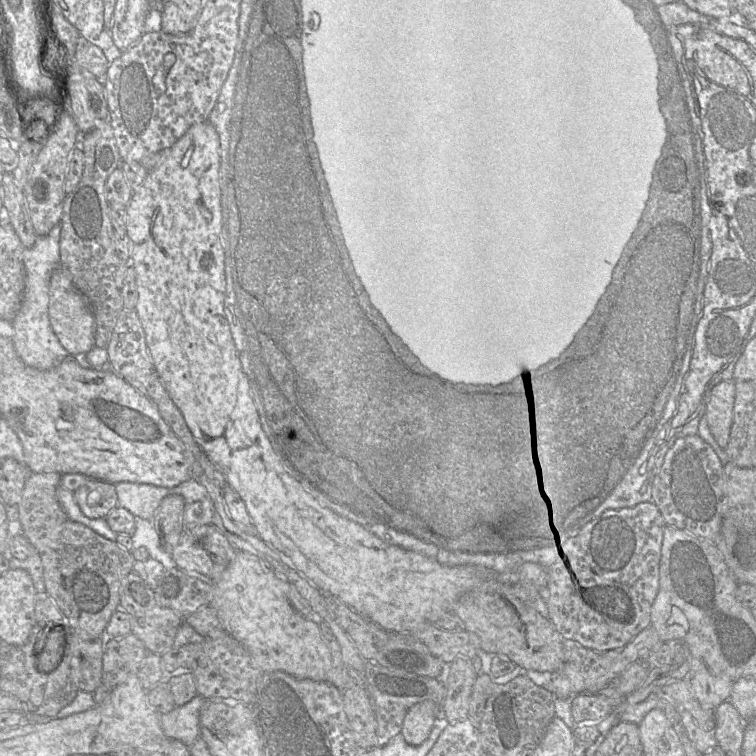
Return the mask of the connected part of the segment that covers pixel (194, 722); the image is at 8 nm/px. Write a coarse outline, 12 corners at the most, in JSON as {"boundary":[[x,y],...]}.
{"boundary":[[197,694],[160,716],[165,736],[190,748],[206,699]]}

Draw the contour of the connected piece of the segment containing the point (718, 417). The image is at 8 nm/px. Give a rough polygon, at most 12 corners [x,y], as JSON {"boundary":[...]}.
{"boundary":[[735,382],[716,384],[706,405],[710,431],[726,449]]}

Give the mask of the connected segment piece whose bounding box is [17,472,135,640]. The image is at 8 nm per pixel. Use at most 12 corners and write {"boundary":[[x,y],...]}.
{"boundary":[[59,473],[17,505],[45,592],[81,639],[106,637],[131,551],[68,518]]}

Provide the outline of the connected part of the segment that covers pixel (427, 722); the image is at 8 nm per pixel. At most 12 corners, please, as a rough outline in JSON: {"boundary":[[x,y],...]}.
{"boundary":[[425,701],[407,713],[405,741],[419,746],[429,737],[437,714]]}

